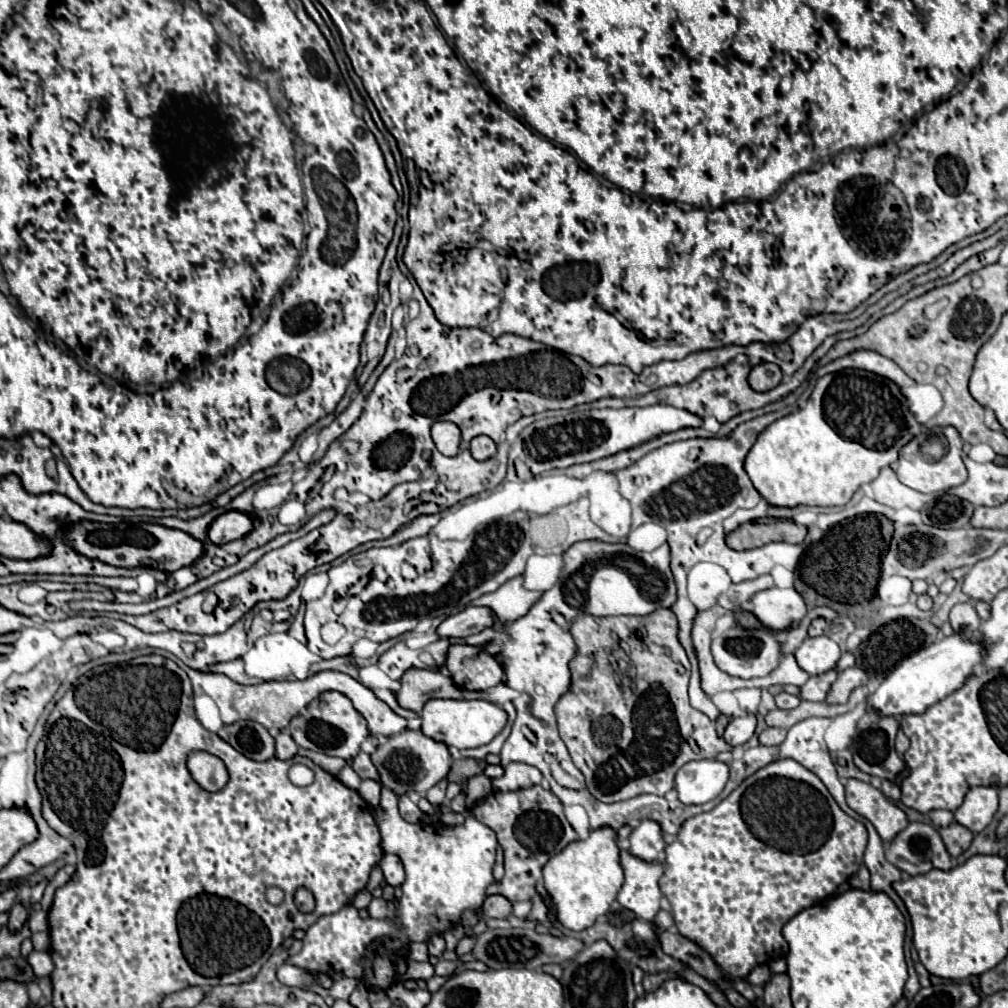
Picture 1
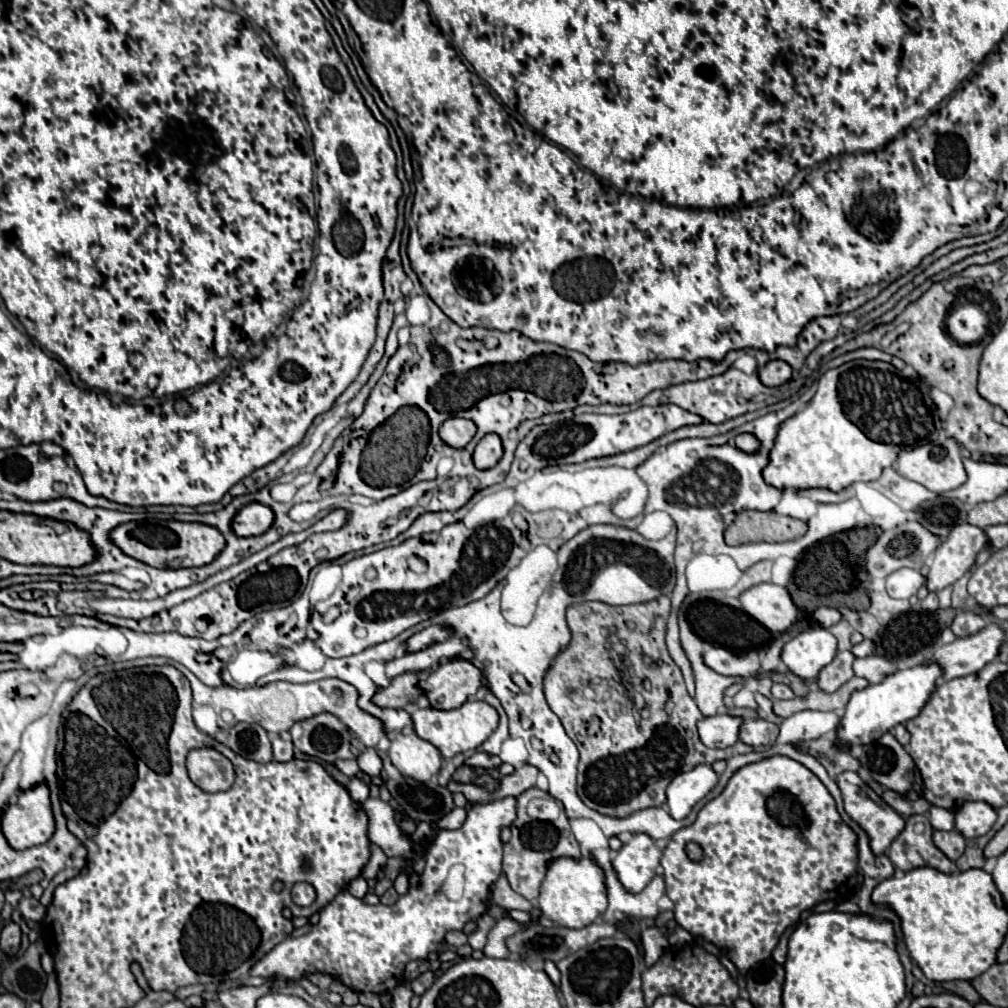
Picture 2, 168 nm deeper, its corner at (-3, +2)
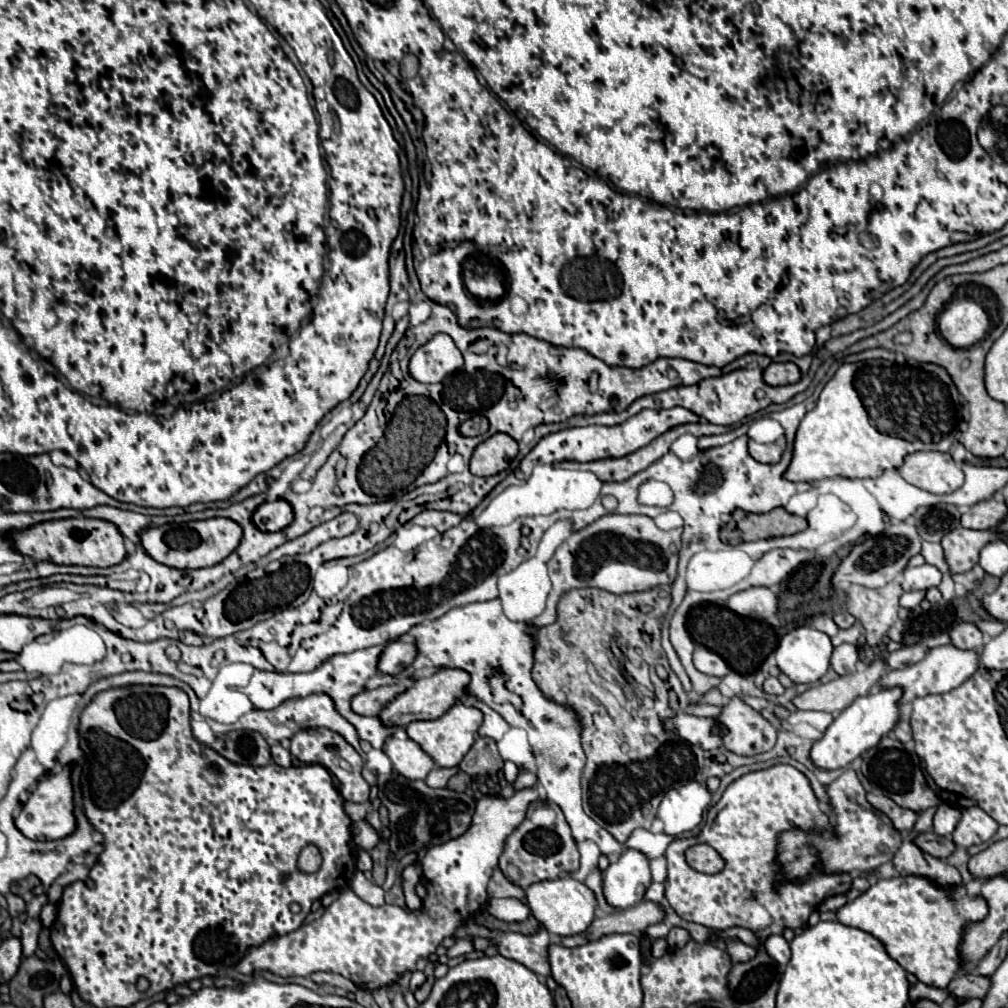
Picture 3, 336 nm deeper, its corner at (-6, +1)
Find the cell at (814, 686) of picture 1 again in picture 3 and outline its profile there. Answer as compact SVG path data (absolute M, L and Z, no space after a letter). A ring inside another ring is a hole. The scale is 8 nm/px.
M841 644L833 650L833 656L831 656L831 668L839 674L839 676L845 676L845 674L851 674L857 670L857 662L859 662L859 654L857 654L857 646L853 644Z

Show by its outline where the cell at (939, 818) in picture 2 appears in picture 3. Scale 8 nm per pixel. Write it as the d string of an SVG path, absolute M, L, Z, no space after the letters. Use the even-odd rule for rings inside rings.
M939 804L935 818L933 818L933 832L939 836L951 836L959 818L961 818L961 812L957 808L947 806L947 804Z

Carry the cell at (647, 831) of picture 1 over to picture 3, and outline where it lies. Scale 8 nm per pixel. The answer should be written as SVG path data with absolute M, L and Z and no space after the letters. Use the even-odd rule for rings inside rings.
M631 848L603 872L605 898L615 908L639 904L651 882L649 858L643 852Z

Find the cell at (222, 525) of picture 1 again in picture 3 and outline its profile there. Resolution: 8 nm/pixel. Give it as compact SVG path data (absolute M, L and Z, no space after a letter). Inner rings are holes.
M271 500L263 502L253 512L251 520L261 532L279 532L289 526L289 522L293 520L293 512L285 500Z

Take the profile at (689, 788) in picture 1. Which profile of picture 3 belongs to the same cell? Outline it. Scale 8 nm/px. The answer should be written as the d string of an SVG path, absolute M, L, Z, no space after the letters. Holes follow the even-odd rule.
M687 782L679 788L673 788L665 794L663 802L659 804L657 818L663 820L665 832L677 836L681 832L693 830L701 818L703 810L711 802L711 792L701 782Z

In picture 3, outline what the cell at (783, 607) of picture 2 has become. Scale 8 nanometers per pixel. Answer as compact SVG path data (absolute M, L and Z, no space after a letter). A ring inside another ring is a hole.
M755 586L729 598L729 608L741 616L769 620L777 616L777 594L769 588Z

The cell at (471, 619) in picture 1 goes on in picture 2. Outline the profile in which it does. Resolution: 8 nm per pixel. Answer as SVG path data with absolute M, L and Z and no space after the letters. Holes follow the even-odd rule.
M430 625L430 627L414 633L414 635L406 641L406 651L408 651L408 653L422 651L422 649L426 649L426 647L438 643L438 641L444 641L448 635L450 635L448 629L438 627L438 625Z

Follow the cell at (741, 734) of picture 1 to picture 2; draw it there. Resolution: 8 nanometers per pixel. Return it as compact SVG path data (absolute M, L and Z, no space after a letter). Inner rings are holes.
M714 715L714 717L704 717L700 719L698 727L698 735L700 741L706 747L712 749L724 749L730 747L738 741L738 731L740 731L740 717L732 717L732 715Z

